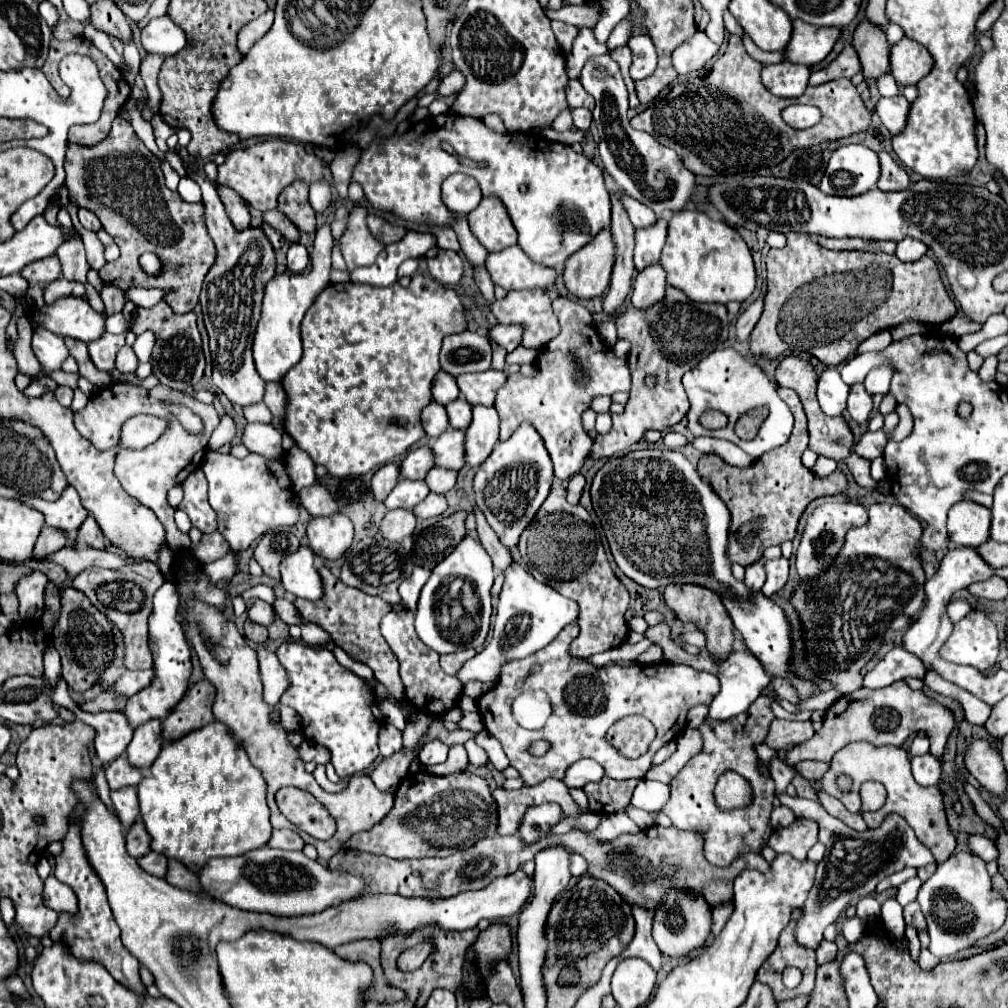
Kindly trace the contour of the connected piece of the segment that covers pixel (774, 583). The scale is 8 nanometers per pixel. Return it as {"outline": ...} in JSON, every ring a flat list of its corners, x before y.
{"outline":[[786,557,766,561,766,583,762,587,762,593,772,595,780,591,788,581,788,573,790,573,790,561]]}

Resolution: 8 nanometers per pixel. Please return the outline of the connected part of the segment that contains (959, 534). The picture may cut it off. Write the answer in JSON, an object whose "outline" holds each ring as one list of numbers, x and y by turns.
{"outline":[[960,501,948,511,948,535,956,545,978,547,988,539,990,509,974,501]]}

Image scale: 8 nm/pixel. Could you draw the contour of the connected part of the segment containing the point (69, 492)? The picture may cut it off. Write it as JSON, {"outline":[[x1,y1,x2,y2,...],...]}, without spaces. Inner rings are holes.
{"outline":[[68,485,64,489,64,493,60,495,60,499,54,501,54,503,48,503,48,501,42,501,42,499,30,499,30,497,24,497,24,495,20,495,18,501,38,509,40,513,46,515,48,525,66,529,68,533,74,533,82,525,82,521,88,517,86,509,80,503,78,491,72,485]]}

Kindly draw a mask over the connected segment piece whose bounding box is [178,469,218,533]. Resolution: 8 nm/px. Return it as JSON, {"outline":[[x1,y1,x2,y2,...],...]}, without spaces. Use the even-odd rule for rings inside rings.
{"outline":[[202,469,190,473,190,477,182,483,182,489,184,489,184,499,178,507,190,517,192,525,198,527,202,533,214,533,218,529,218,521,206,497,208,485]]}

